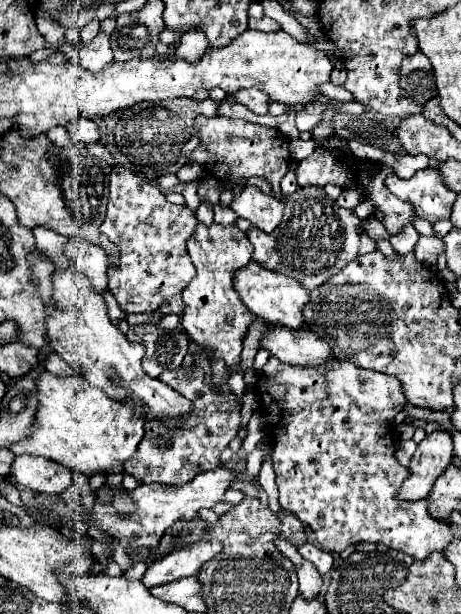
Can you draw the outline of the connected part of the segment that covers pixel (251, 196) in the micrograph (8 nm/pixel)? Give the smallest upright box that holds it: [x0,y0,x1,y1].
[230,185,282,233]

